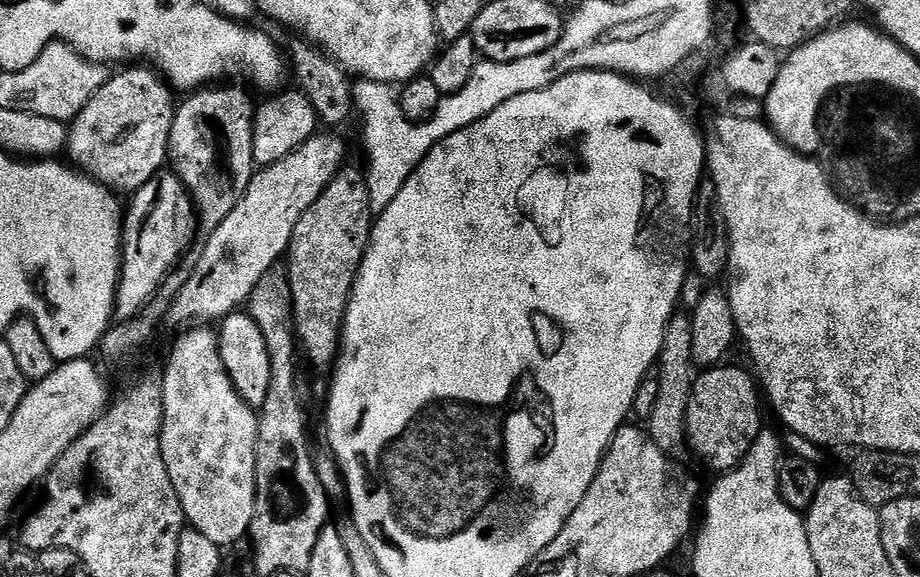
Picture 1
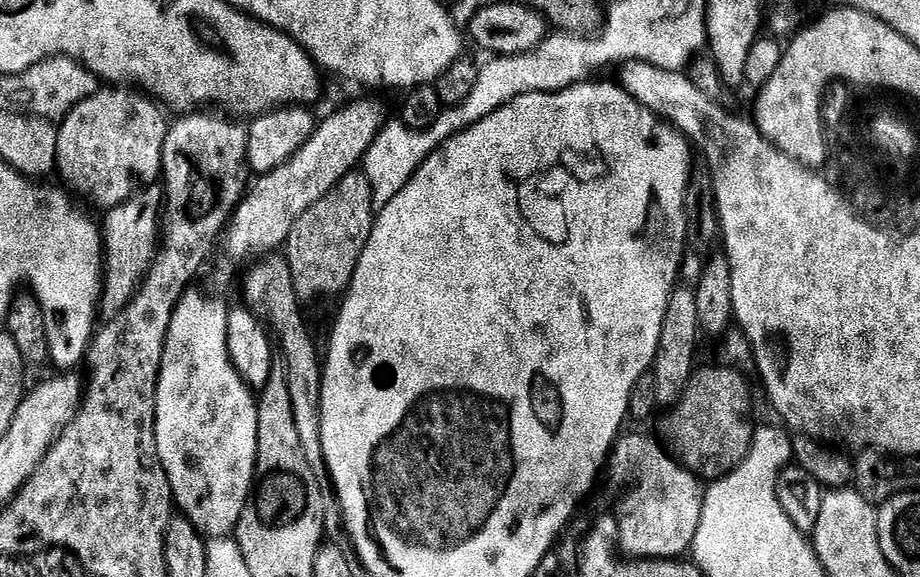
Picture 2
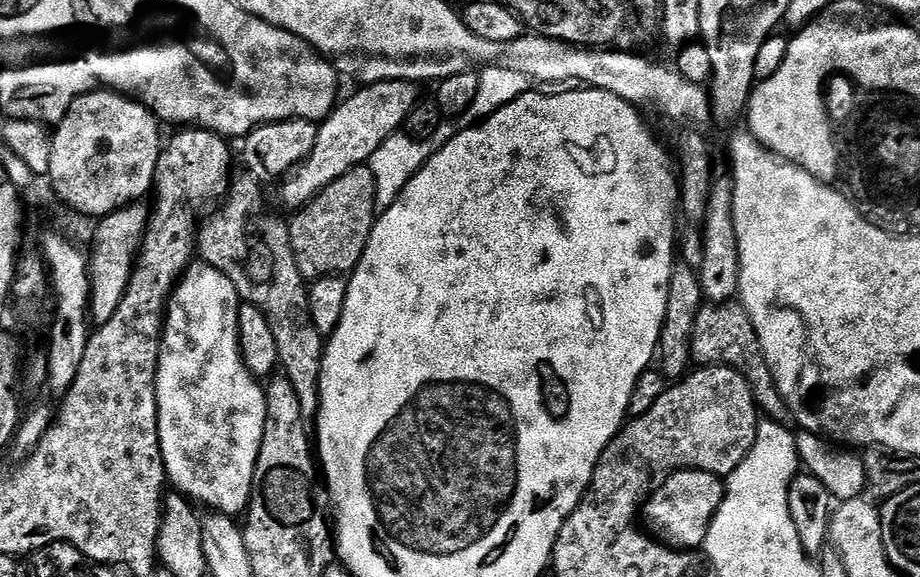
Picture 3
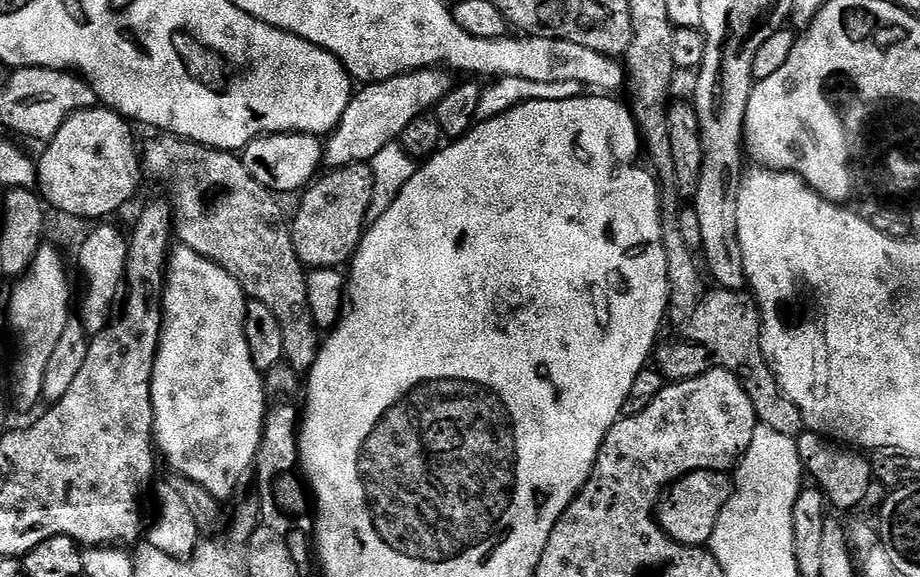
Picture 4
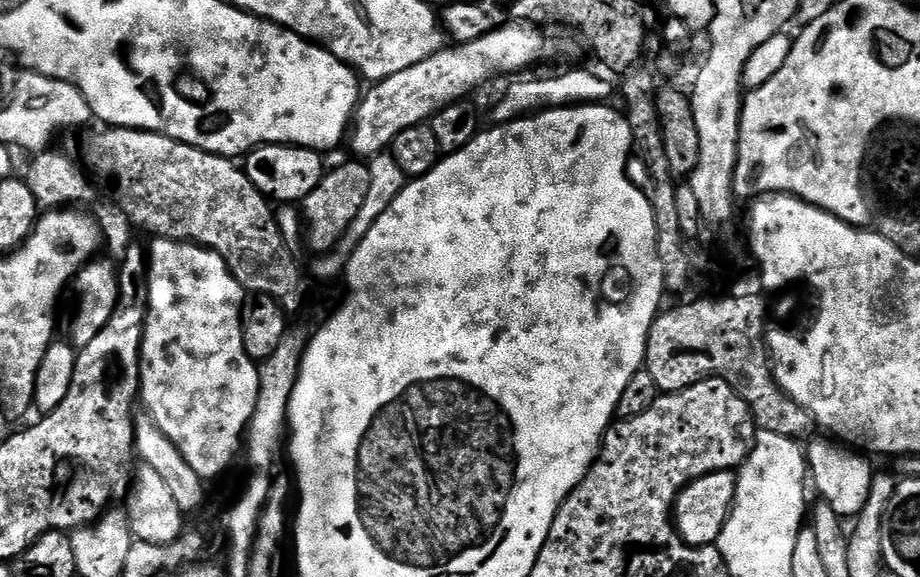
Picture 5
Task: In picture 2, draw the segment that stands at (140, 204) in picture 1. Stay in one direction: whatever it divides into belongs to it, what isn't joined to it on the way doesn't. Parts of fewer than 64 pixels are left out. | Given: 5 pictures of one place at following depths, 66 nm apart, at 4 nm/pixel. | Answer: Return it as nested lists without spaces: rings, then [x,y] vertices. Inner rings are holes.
[[[152,186],[143,192],[138,192],[126,202],[107,209],[108,216],[102,220],[102,291],[98,312],[101,317],[111,318],[118,315],[132,300],[132,295],[139,288],[141,280],[148,273],[152,259],[156,256],[160,238],[160,222],[162,219],[162,192],[159,187]]]

